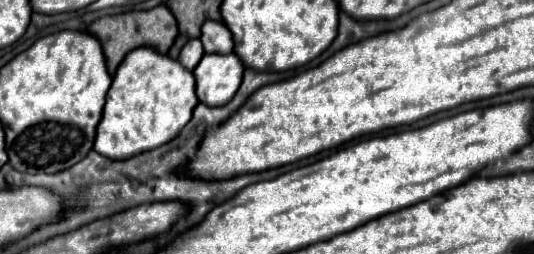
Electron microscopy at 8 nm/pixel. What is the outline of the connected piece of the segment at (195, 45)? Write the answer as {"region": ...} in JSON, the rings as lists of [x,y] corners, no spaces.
{"region":[[[190,40],[190,42],[182,48],[182,52],[180,52],[180,56],[178,56],[178,62],[180,62],[186,70],[194,70],[196,64],[202,60],[202,56],[204,56],[202,42],[200,42],[200,40]]]}

